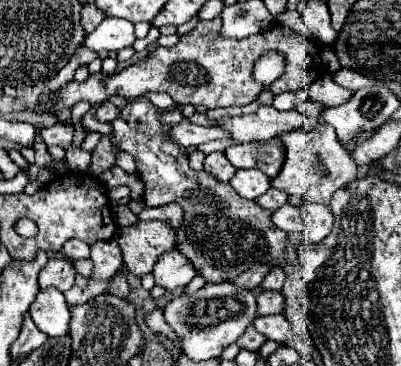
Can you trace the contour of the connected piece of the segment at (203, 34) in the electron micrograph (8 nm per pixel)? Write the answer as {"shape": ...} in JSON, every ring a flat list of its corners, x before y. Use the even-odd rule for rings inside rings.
{"shape":[[212,18,212,20,202,20,198,26,184,34,176,46,172,48,162,48,158,46,152,50,144,60,136,64,136,72,114,72,114,74,90,74,84,82,68,82,64,88,52,92,50,108,48,112,60,112,60,110,70,110,78,102,88,102,90,106,94,104,104,104,112,96,122,96,126,100,134,100,138,96,144,96,148,92,166,92,174,98,178,106,184,104,202,104,206,108,220,108,220,106,244,106,256,100,256,96,266,88,264,84,256,82,252,76,254,64,258,62,260,56,264,56,270,50,276,50,284,56,286,60,286,70,284,74,274,80,268,88,274,94,280,92,292,92,300,88,308,88,312,82,310,76,310,44,294,34,292,30,276,24,266,32,252,34,248,38,226,38,220,34,222,30,222,18]]}

